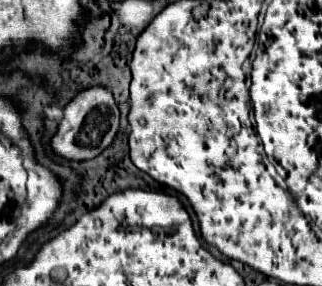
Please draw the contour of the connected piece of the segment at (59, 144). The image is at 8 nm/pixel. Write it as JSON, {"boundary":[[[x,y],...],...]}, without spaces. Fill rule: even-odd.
{"boundary":[[[93,86],[79,92],[65,106],[65,116],[59,124],[55,138],[51,140],[51,146],[59,156],[71,160],[89,160],[101,154],[113,142],[117,130],[119,130],[119,106],[115,104],[113,94],[105,86]]]}

